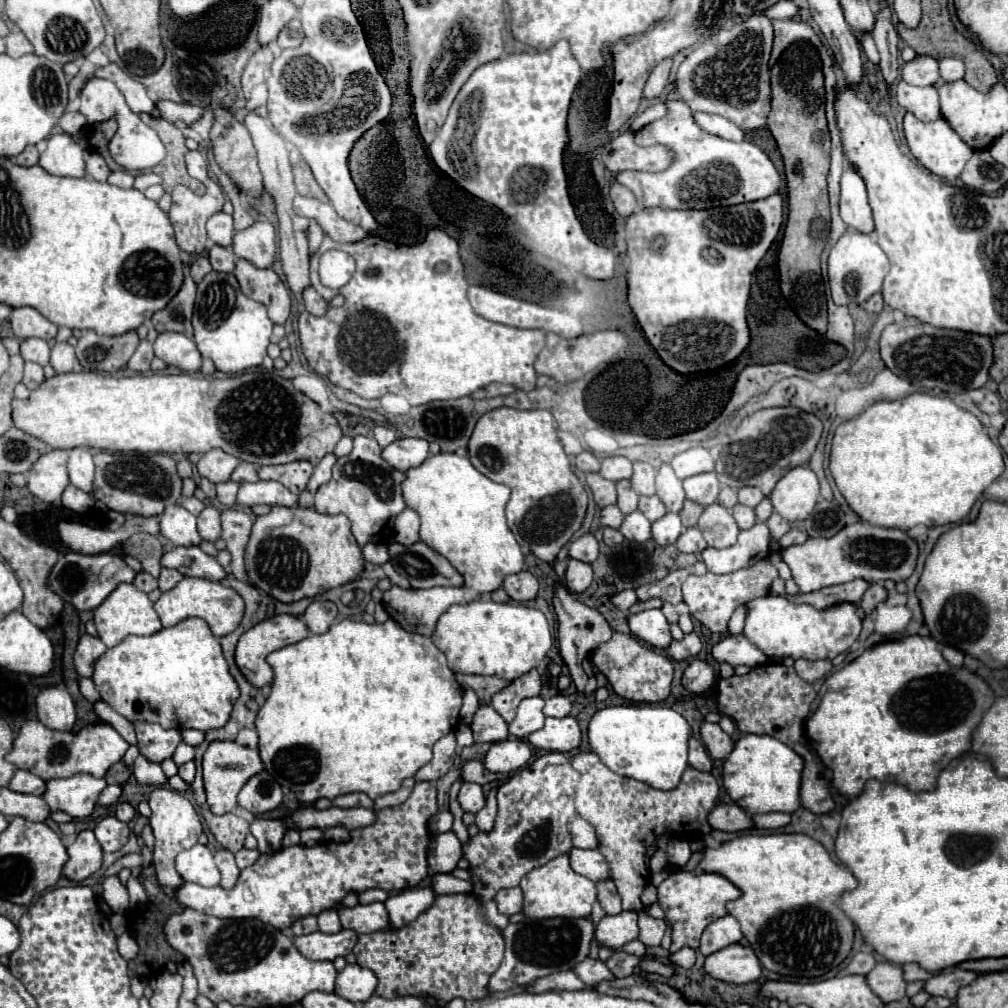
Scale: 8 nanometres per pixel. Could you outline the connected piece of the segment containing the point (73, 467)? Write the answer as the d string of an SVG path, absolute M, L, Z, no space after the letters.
M74 448L70 450L70 460L68 460L68 474L70 474L70 484L90 492L92 490L92 480L94 480L94 462L92 454L86 448Z

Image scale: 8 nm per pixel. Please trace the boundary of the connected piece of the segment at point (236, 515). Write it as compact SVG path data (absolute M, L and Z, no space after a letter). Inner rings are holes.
M226 508L222 512L222 538L226 542L226 550L232 554L232 574L246 582L244 570L244 548L250 538L252 518L244 510Z

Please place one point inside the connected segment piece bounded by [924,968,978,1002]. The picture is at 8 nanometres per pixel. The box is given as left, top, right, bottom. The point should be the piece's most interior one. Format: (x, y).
(947, 983)

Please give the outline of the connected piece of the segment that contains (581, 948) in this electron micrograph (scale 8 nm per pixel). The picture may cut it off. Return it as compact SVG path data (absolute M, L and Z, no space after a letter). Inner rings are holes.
M546 918L522 920L508 924L504 930L506 954L500 968L490 978L492 992L506 992L512 986L530 986L538 978L560 970L574 970L576 964L588 958L590 942L594 938L594 924L588 918Z

